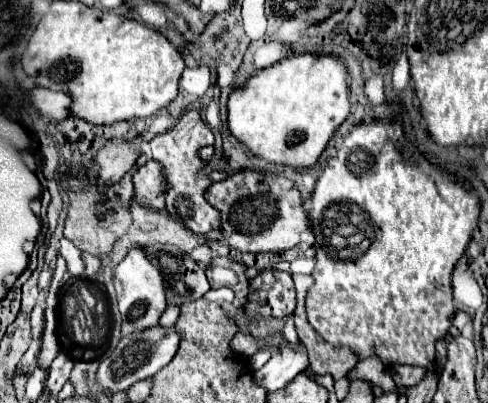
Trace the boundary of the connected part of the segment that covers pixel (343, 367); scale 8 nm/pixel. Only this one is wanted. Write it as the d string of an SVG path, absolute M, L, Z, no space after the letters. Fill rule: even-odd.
M293 275L293 281L295 281L295 289L297 289L297 307L293 313L295 329L297 329L301 343L307 347L311 369L317 375L329 374L335 381L345 379L347 373L359 363L359 357L349 347L335 347L335 345L327 343L309 325L307 313L305 313L305 297L307 297L309 287L313 285L313 277L311 275Z

